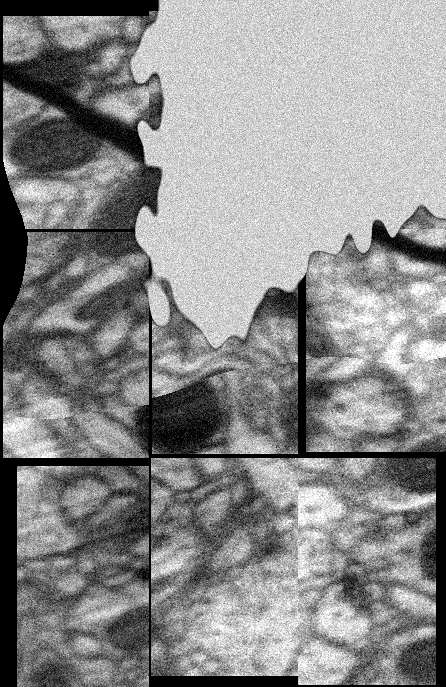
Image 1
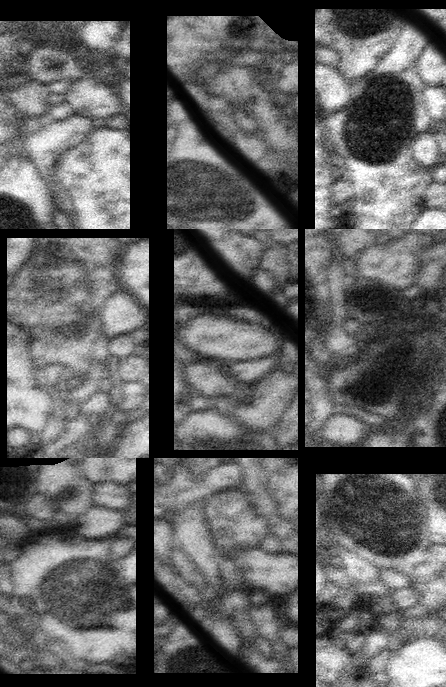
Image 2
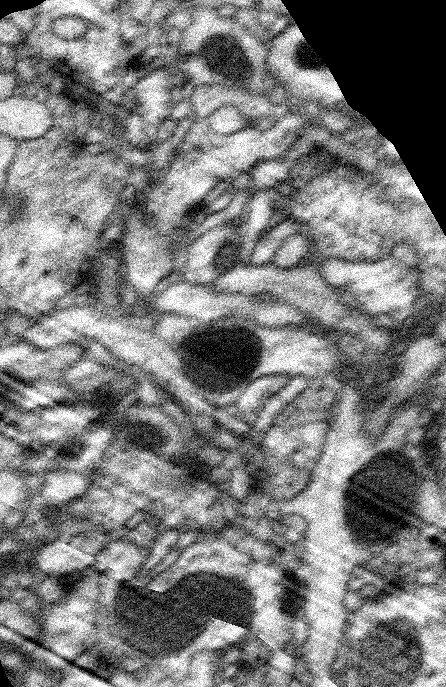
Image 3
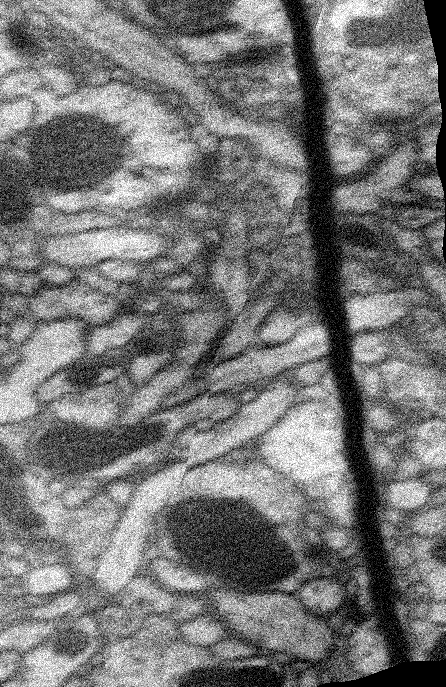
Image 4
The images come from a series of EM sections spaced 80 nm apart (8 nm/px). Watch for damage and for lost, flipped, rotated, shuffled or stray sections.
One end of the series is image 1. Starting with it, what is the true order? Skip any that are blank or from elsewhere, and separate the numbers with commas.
1, 3, 4, 2

